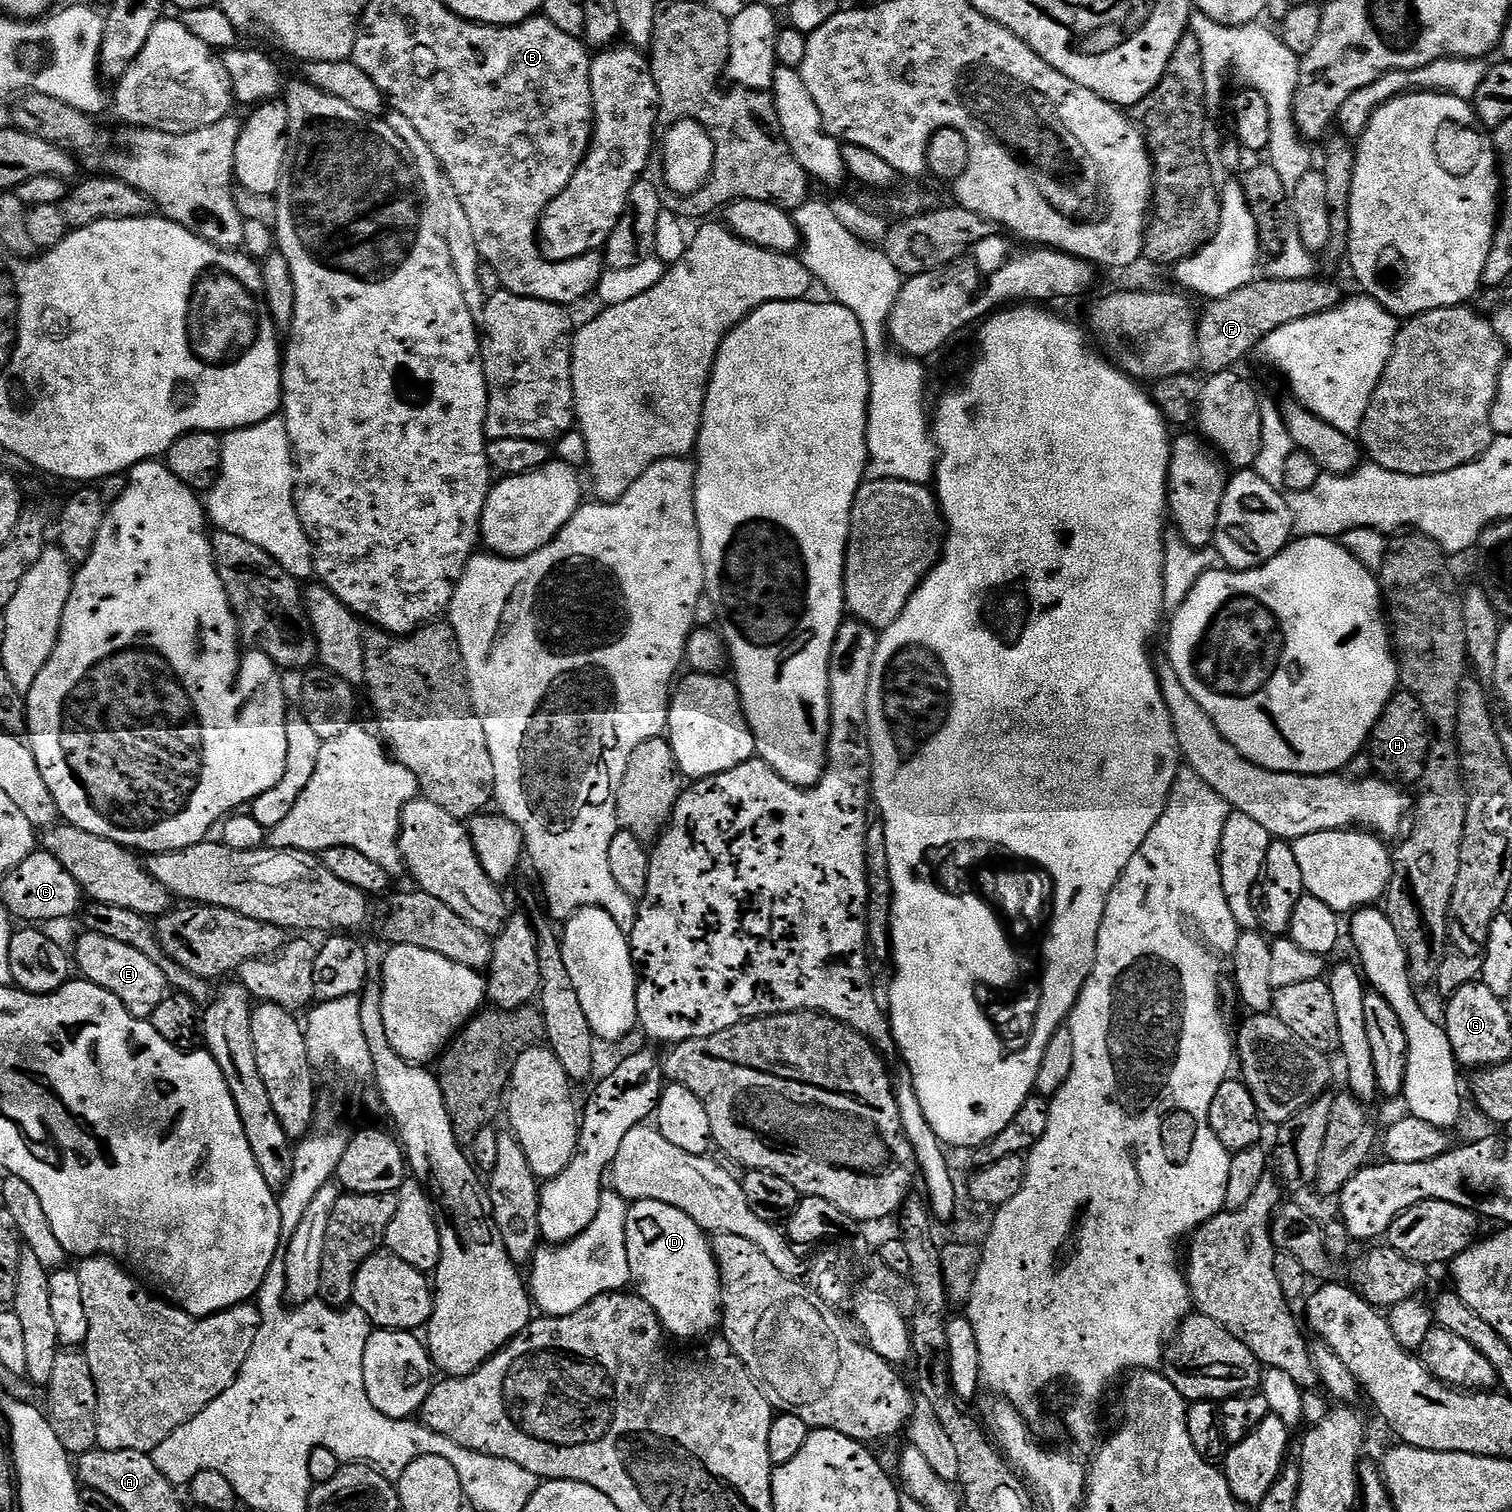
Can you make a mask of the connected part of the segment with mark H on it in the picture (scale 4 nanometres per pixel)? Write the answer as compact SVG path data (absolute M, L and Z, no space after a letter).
M1397 691L1384 707L1380 721L1372 727L1370 751L1375 775L1390 784L1419 785L1424 773L1424 763L1428 757L1429 739L1430 725L1428 715L1422 710L1422 702L1418 702L1418 698L1414 698L1414 694L1410 691Z

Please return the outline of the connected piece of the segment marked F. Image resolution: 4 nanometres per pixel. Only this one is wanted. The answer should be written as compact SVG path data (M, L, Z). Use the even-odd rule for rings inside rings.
M1257 278L1251 284L1242 286L1238 290L1234 290L1234 294L1226 294L1222 298L1205 303L1204 313L1201 311L1198 316L1198 323L1196 325L1196 347L1198 349L1198 364L1202 369L1205 368L1205 373L1215 374L1218 372L1227 372L1237 367L1236 363L1239 362L1243 356L1248 356L1252 352L1252 347L1263 345L1264 339L1270 334L1274 334L1274 330L1278 330L1282 326L1290 326L1290 322L1302 322L1302 318L1314 318L1318 314L1326 314L1330 310L1337 308L1342 303L1342 295L1340 296L1340 288L1336 284L1330 284L1326 280L1320 278L1313 278L1300 281L1280 281L1271 278Z

